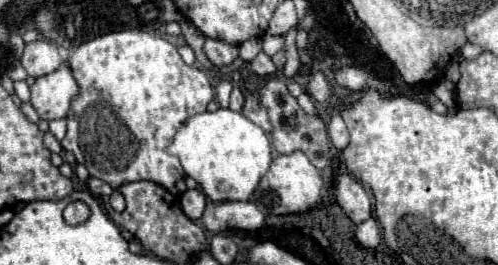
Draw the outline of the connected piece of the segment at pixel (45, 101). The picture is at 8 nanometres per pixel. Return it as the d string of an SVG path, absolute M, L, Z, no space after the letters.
M63 62L55 72L41 76L31 86L31 104L43 120L65 118L69 104L79 96L79 84L69 62Z

